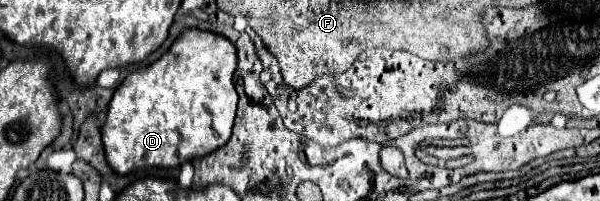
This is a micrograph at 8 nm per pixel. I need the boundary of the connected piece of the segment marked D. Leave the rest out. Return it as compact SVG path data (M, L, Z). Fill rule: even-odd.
M186 29L156 63L130 73L114 91L114 97L108 103L106 123L102 127L102 143L112 169L120 175L128 175L142 167L174 169L186 161L220 149L230 139L236 115L238 93L232 83L234 71L236 47L226 37L210 31Z

